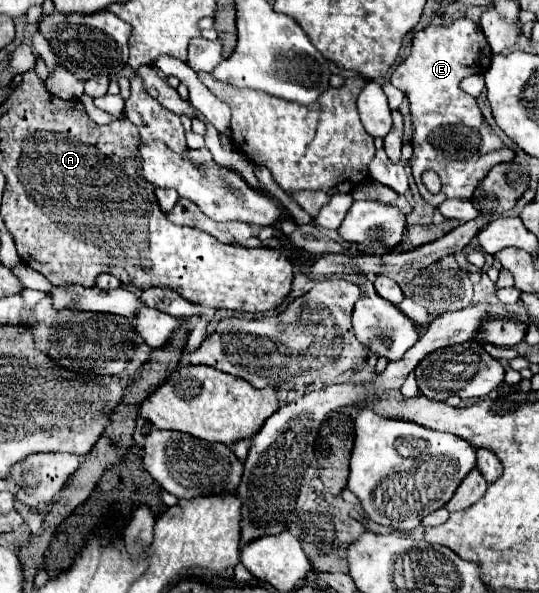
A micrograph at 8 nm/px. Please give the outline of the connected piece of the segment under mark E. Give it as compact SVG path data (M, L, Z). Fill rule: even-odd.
M459 18L449 26L427 26L421 32L415 32L413 36L413 46L409 58L405 58L391 74L391 84L399 88L411 102L411 124L413 124L413 158L411 158L411 168L413 168L413 178L417 182L419 194L423 196L425 202L431 206L439 206L447 198L459 198L459 200L469 200L473 190L477 188L479 180L489 172L491 166L499 162L511 162L515 152L503 144L503 140L493 132L493 128L485 122L481 116L481 110L477 106L477 100L469 96L467 92L461 90L461 80L471 76L471 74L483 74L489 68L491 62L491 48L487 44L487 38L483 36L481 26L475 20L469 18ZM433 170L441 178L441 192L431 194L427 186L423 184L421 176L423 172Z

